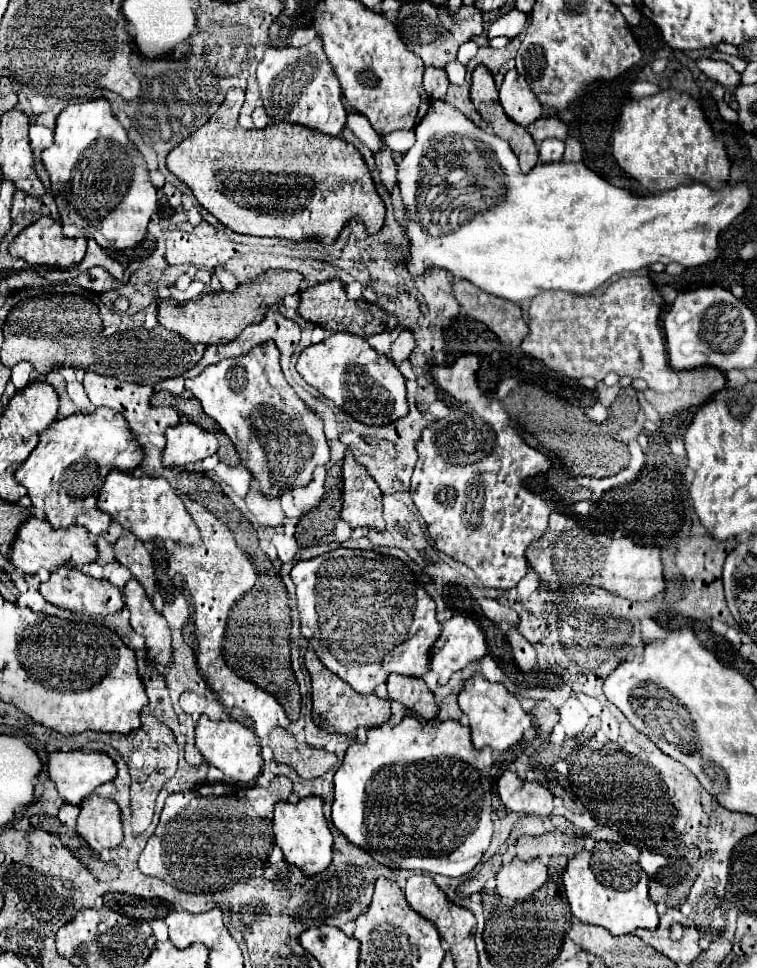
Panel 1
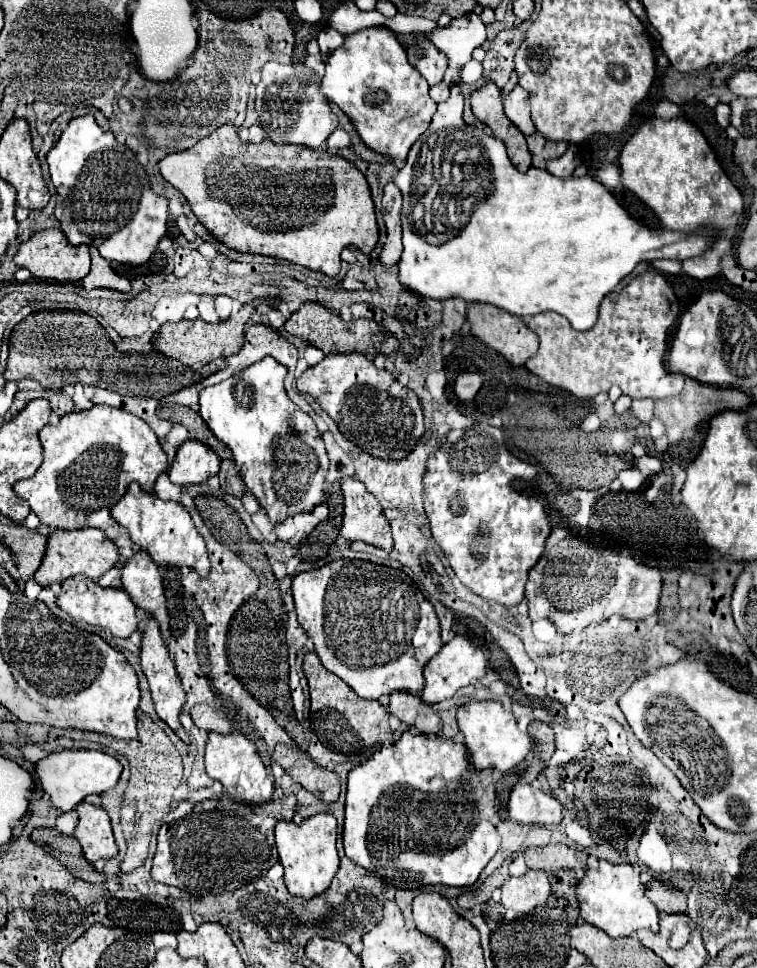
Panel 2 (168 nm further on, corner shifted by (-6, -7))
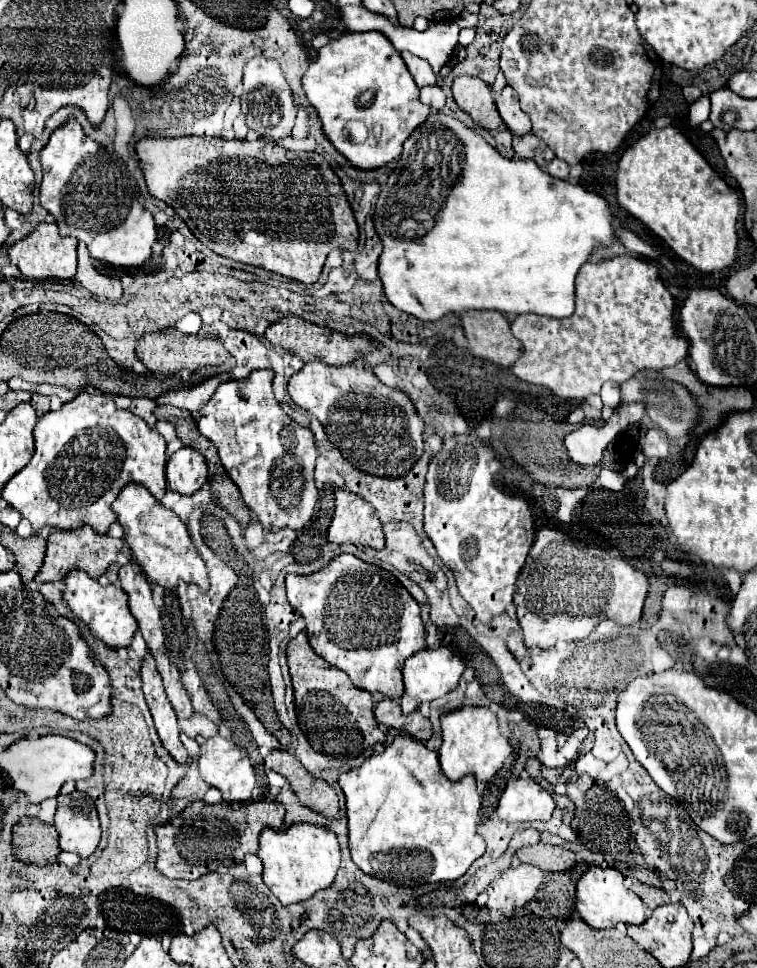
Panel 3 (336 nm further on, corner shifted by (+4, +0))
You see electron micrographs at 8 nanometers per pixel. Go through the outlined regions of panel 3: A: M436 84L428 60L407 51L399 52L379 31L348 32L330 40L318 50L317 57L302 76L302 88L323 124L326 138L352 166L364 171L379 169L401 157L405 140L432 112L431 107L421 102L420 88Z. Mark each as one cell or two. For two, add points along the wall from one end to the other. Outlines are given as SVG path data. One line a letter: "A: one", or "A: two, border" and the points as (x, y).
A: two, border (400, 52), (400, 57), (419, 88)

